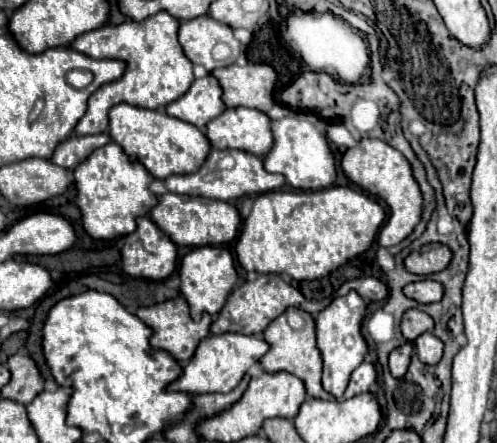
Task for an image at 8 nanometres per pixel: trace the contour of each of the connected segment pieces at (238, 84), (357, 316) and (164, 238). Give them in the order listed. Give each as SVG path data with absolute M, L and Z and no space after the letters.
M231 64L217 68L211 74L223 88L223 102L227 108L245 106L261 112L269 112L273 108L277 72L269 64Z
M349 292L347 296L339 296L335 298L323 312L319 312L319 316L315 318L317 324L317 346L323 354L323 388L333 394L335 398L341 398L351 372L363 362L365 354L369 352L367 340L361 334L361 324L363 318L367 316L367 304L365 300L357 294L357 292Z
M141 216L137 230L125 240L121 260L129 276L165 280L177 268L177 246L149 216Z

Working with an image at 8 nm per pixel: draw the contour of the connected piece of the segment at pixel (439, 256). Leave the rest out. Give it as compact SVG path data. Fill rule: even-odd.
M425 244L421 250L411 252L405 258L405 268L413 274L427 276L427 274L435 274L435 272L445 270L449 266L451 258L453 258L453 252L449 250L449 246L445 246L445 244Z

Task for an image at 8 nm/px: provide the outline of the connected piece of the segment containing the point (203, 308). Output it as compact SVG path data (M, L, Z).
M223 246L194 247L181 260L179 278L181 278L181 292L191 306L191 316L195 320L201 320L203 312L215 316L215 314L219 314L221 306L225 304L227 296L231 294L231 290L237 282L234 255L231 250Z

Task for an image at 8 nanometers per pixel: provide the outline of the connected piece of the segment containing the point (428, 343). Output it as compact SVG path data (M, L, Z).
M431 332L421 334L417 338L417 356L423 364L437 364L443 358L443 342Z

